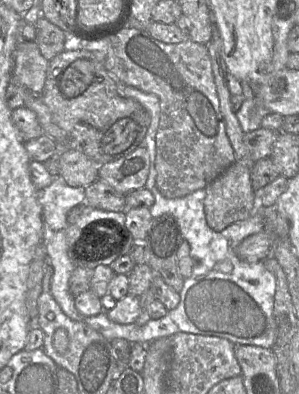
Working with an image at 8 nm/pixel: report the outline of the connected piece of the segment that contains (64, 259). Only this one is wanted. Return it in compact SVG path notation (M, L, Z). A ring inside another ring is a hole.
M118 83L118 93L133 98L141 103L150 115L150 125L140 147L145 147L149 154L149 174L145 183L154 196L154 203L149 208L153 218L163 214L172 215L180 228L181 235L190 245L193 260L191 275L184 280L178 306L157 320L149 320L145 325L118 324L112 322L107 312L95 316L84 316L75 307L74 297L69 289L69 279L75 268L67 255L65 230L48 232L45 227L44 245L48 263L53 267L51 293L62 311L74 321L83 321L111 342L121 338L129 343L147 345L159 338L167 338L175 333L183 332L204 336L216 336L229 340L235 345L252 345L271 349L277 338L277 325L274 319L274 296L276 278L263 262L249 263L236 254L237 246L248 236L264 229L262 208L248 219L231 224L224 230L212 230L206 221L204 212L205 189L199 189L187 196L175 199L165 198L156 186L156 134L160 121L160 101L149 93L132 86Z

